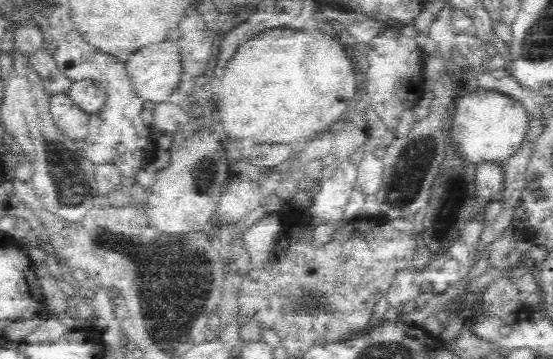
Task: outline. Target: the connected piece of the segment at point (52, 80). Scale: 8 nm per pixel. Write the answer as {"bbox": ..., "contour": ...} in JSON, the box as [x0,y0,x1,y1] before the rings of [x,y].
{"bbox":[27,48,71,96],"contour":[[[46,48],[38,49],[29,57],[27,70],[34,71],[39,76],[42,89],[50,96],[66,94],[71,86],[71,82],[58,70],[50,50]]]}

